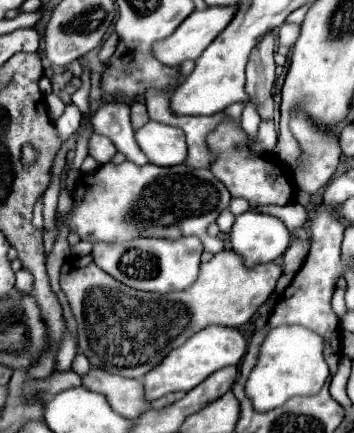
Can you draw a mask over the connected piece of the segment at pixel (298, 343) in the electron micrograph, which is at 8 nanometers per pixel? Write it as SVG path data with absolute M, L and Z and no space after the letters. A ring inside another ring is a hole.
M280 326L270 330L260 348L258 364L244 388L252 408L256 412L270 412L284 406L292 396L318 394L330 376L329 367L324 363L323 347L323 339L302 326Z

